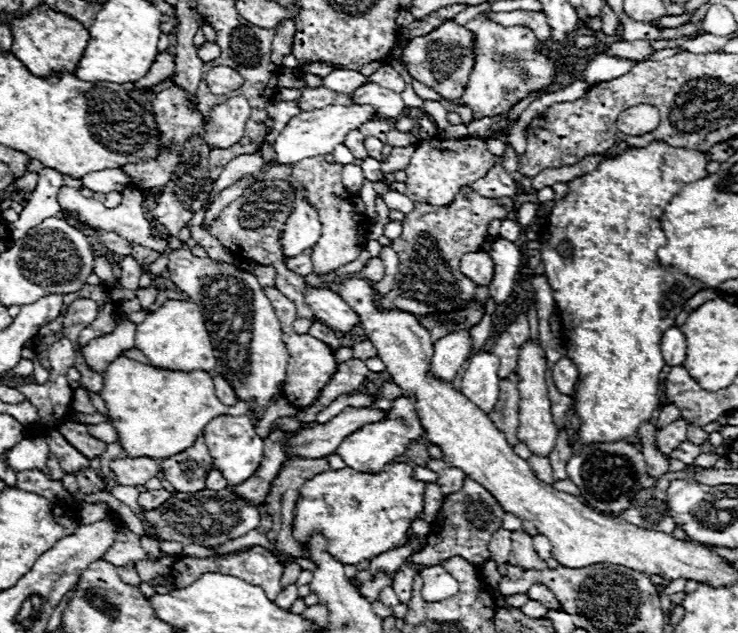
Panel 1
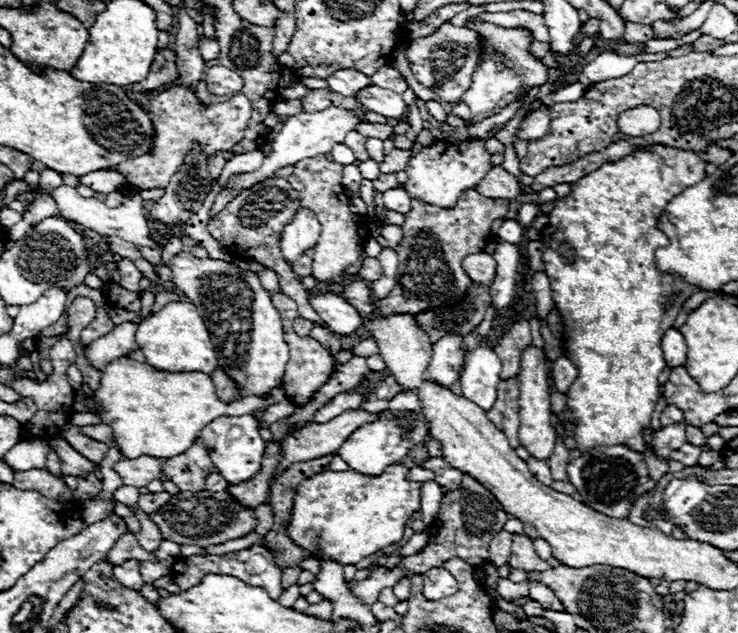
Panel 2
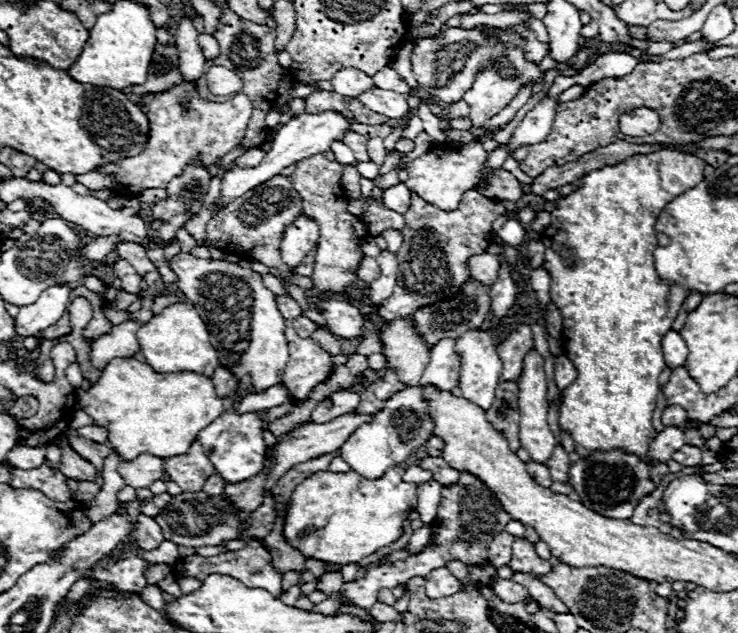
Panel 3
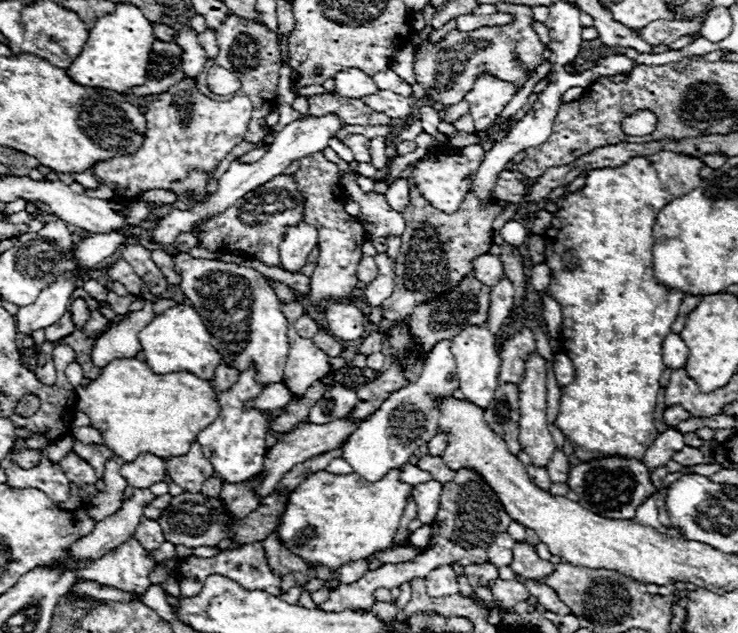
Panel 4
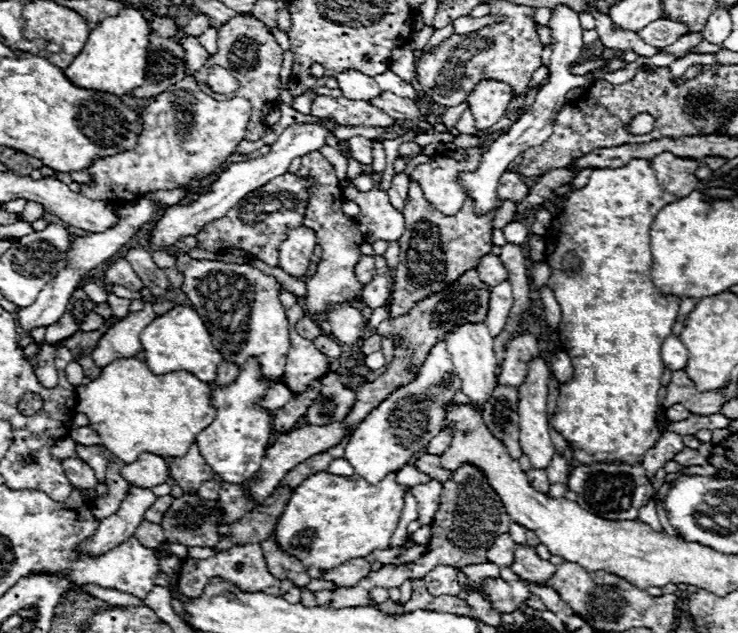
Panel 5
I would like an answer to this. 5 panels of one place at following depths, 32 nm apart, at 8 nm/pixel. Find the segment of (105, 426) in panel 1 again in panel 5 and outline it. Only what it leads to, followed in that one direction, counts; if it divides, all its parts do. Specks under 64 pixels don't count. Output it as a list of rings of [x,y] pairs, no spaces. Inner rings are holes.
[[[76,426],[76,428],[72,428],[70,438],[72,438],[76,444],[82,444],[82,446],[100,444],[100,436],[96,436],[96,432],[92,432],[88,426]]]

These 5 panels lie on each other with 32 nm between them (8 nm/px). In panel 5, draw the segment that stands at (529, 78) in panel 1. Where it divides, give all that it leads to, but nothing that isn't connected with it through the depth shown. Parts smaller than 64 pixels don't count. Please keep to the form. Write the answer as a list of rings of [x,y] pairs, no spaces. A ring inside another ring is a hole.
[[[482,80],[468,98],[472,116],[476,120],[476,128],[482,130],[496,124],[502,118],[510,100],[512,100],[512,88],[508,88],[508,84]]]

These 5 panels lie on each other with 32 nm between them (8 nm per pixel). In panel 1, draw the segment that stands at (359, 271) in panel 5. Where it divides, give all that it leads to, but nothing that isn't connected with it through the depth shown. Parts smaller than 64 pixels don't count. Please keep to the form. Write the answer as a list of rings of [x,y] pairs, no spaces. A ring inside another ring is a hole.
[[[370,258],[370,260],[366,262],[366,266],[362,268],[362,276],[364,276],[366,280],[370,280],[370,282],[380,280],[380,278],[384,276],[384,264],[382,264],[378,258]]]

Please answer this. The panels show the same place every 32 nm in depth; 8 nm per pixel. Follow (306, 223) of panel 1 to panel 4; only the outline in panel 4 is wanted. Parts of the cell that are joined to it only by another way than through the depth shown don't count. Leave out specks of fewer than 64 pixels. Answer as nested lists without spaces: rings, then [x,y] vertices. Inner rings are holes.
[[[304,220],[296,228],[290,228],[284,242],[280,244],[280,262],[284,270],[290,274],[300,274],[300,270],[306,266],[308,254],[316,248],[316,240],[316,228],[304,224]]]

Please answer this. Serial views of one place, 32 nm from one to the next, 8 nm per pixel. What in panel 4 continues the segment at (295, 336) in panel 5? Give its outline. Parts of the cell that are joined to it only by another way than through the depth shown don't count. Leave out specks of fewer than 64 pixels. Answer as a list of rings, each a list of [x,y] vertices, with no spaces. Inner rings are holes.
[[[282,304],[284,316],[288,320],[288,338],[290,338],[290,352],[288,362],[284,368],[282,382],[294,396],[304,396],[304,392],[318,380],[330,374],[330,358],[316,348],[312,340],[306,340],[296,334],[294,317],[304,314],[302,304]]]

